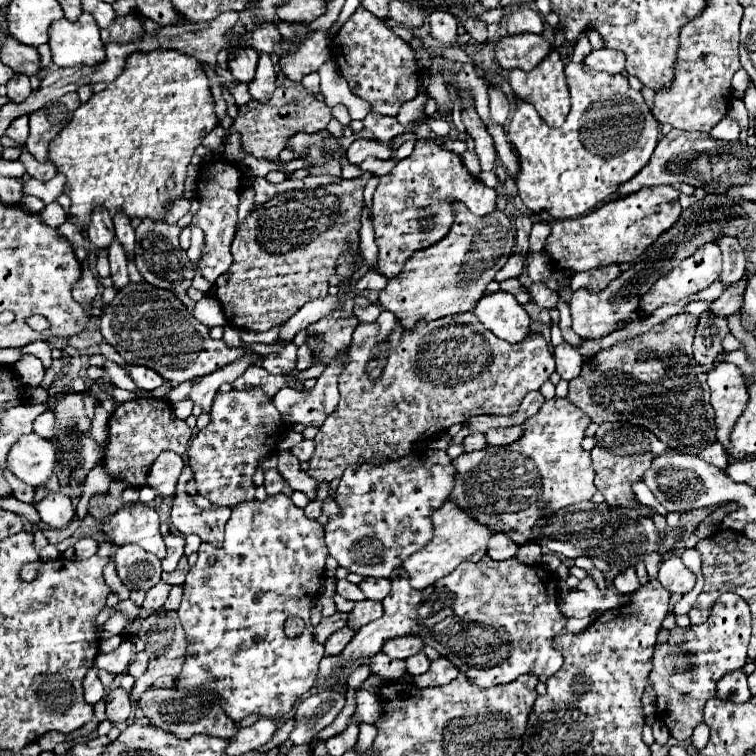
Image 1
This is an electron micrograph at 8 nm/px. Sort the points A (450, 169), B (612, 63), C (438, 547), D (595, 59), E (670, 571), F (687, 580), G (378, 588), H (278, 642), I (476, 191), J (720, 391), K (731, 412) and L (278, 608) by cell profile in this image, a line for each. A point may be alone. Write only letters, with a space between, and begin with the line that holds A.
A I
B D
C
E F
G
H L
J K

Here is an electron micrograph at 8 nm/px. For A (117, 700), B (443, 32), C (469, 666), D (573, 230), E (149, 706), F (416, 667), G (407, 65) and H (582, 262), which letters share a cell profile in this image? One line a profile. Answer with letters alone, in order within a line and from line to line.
A
B
C
D H
E
F
G

